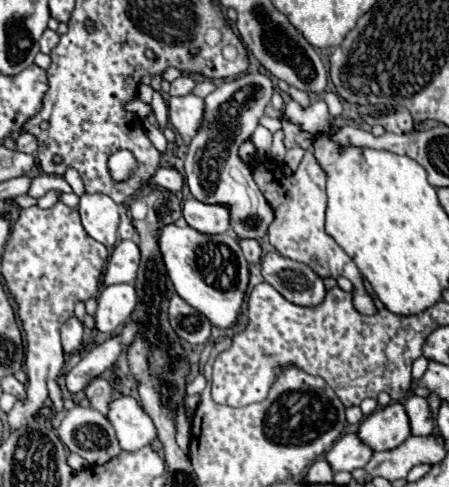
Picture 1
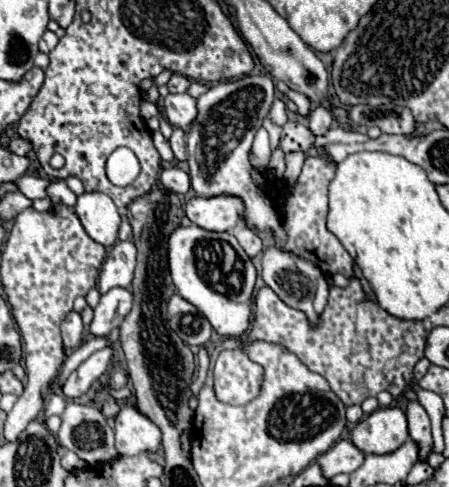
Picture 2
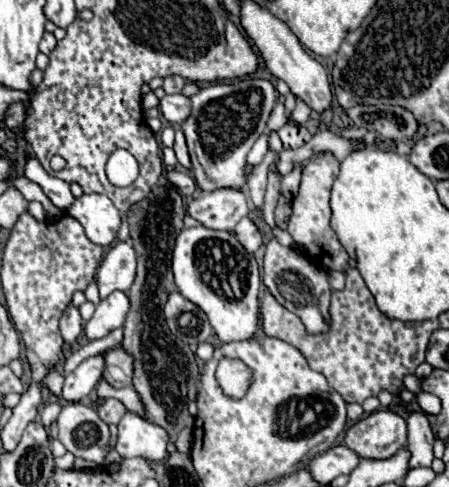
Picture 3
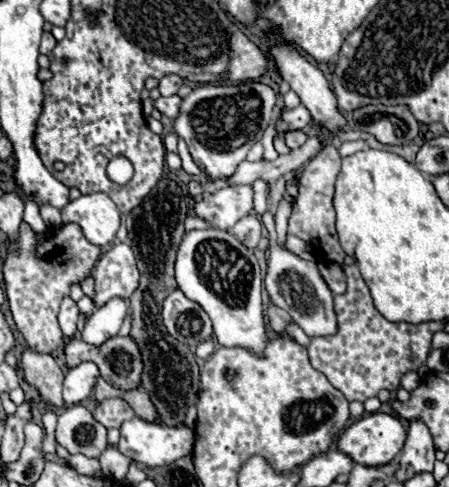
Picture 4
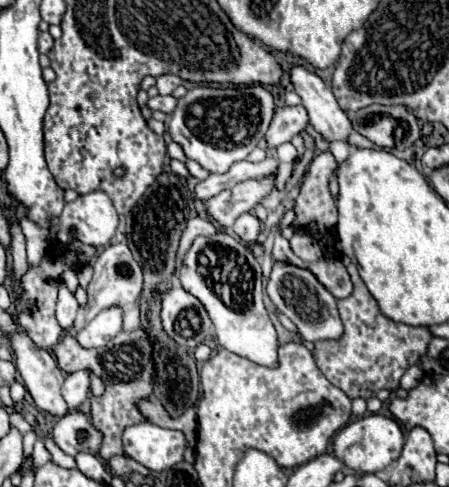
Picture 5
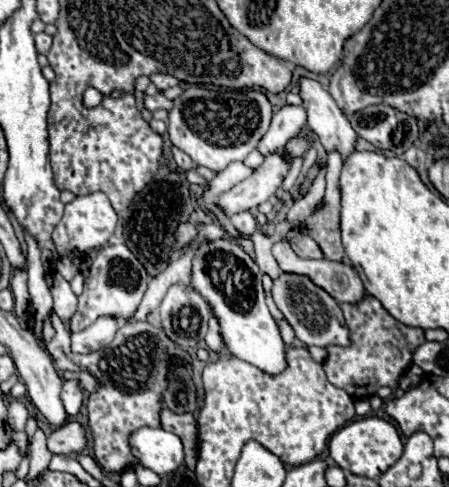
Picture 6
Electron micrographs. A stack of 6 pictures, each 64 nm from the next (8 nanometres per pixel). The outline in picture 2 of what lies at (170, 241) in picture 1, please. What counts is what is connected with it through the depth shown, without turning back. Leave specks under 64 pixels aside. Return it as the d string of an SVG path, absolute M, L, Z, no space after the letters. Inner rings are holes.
M180 226L176 232L168 238L168 262L170 262L170 276L174 286L178 288L178 294L194 304L212 324L212 328L222 336L234 336L240 338L250 330L252 324L252 300L254 300L254 284L256 284L256 268L252 264L252 258L242 250L238 240L228 232L208 232L200 226Z

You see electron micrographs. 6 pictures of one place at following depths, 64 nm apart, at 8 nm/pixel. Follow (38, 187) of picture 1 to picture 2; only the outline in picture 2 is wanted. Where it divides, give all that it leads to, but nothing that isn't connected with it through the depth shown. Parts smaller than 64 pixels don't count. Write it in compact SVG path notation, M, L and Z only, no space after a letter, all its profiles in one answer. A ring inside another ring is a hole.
M24 174L14 182L26 198L30 198L30 200L46 198L46 186L48 186L48 180L46 178L38 178L38 176L32 176L32 174Z

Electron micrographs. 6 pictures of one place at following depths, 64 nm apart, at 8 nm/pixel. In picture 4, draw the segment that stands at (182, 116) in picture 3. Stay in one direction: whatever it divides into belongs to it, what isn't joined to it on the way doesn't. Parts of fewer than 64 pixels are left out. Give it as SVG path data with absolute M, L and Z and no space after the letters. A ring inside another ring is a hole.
M160 96L160 98L154 102L154 108L160 110L164 116L168 116L168 118L172 118L172 120L176 118L178 106L180 106L180 96L168 96L168 98Z

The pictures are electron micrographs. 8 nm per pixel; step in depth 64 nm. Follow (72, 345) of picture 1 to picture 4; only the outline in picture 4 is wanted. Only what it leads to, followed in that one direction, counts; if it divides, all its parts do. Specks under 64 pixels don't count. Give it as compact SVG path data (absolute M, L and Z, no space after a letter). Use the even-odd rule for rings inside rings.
M64 296L60 312L58 312L58 322L60 322L60 328L62 328L66 338L74 336L76 320L78 320L78 306L76 306L76 302L70 296Z

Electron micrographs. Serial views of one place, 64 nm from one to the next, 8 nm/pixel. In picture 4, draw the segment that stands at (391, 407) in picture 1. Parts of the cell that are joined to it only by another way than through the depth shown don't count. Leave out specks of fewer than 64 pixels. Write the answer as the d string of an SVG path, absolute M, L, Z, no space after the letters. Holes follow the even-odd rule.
M374 412L374 414L368 414L364 418L356 420L354 424L350 424L338 438L336 446L342 454L350 456L356 464L376 468L376 466L384 466L384 464L392 462L400 454L404 440L406 440L406 430L404 430L404 424L400 422L400 418L384 414L384 412Z

